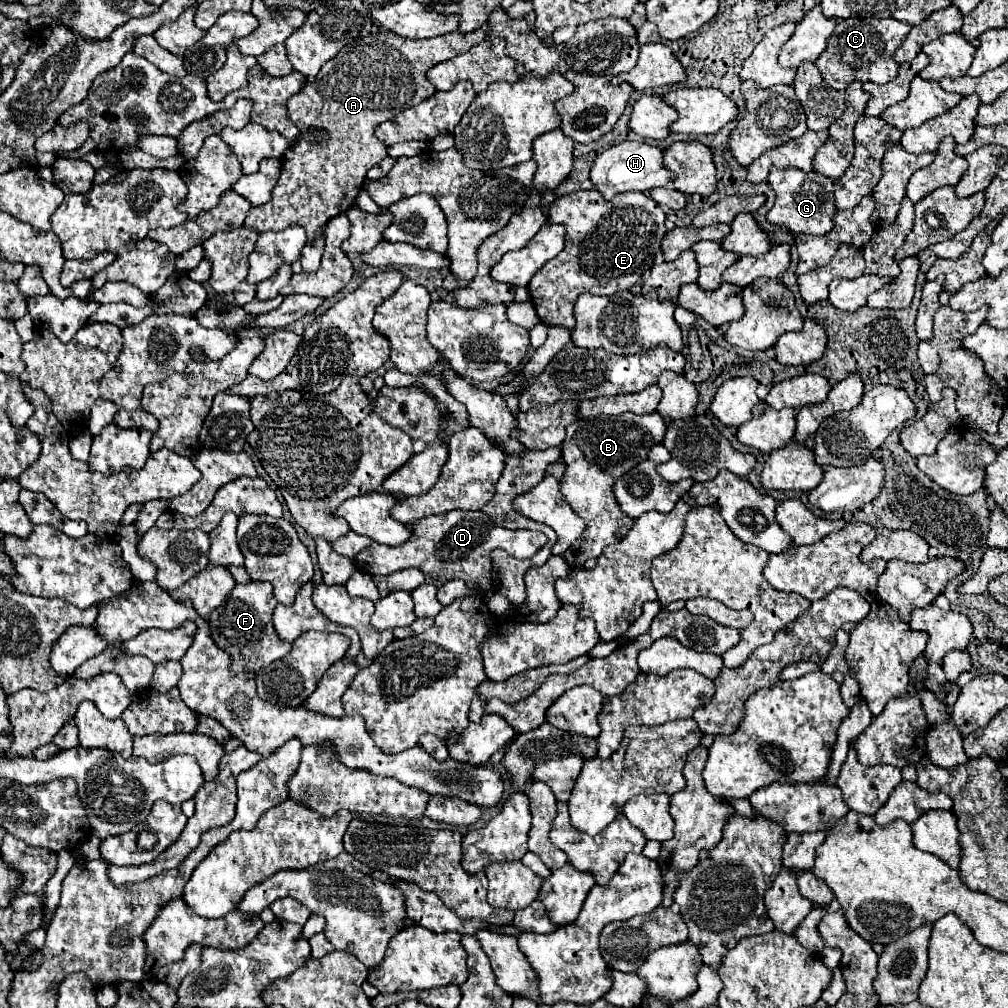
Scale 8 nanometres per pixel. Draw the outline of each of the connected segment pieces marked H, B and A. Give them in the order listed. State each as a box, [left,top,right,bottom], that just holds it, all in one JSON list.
[[590,141,674,199],[560,413,664,567],[244,25,486,239]]

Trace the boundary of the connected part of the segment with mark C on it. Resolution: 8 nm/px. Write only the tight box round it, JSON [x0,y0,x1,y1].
[816,19,911,91]

